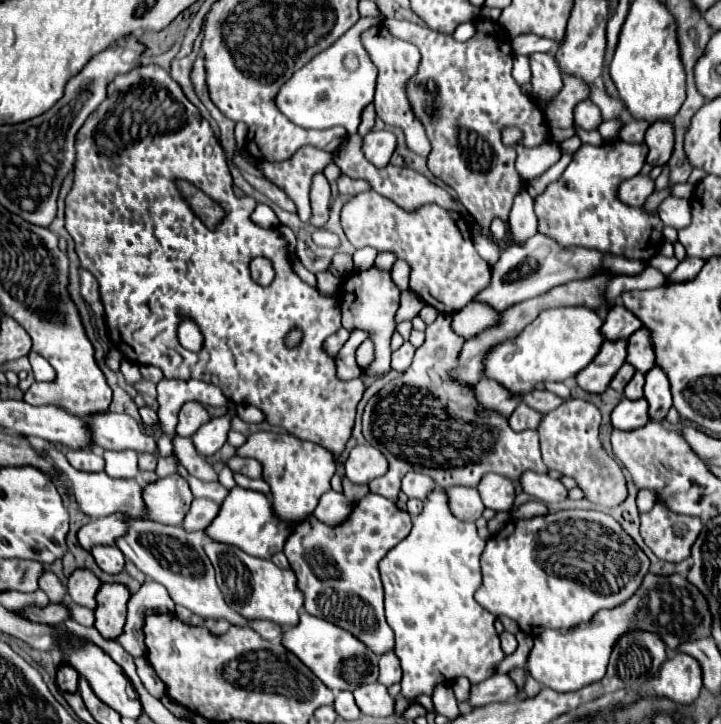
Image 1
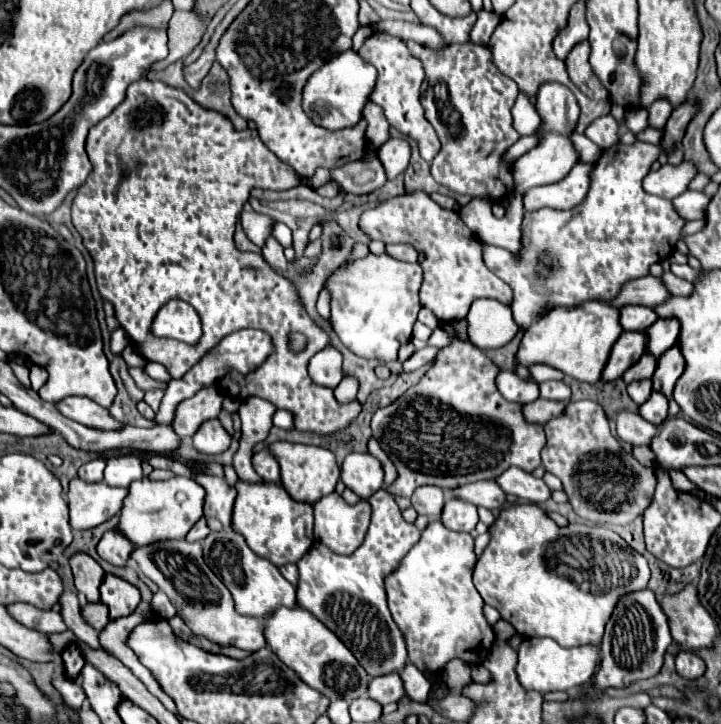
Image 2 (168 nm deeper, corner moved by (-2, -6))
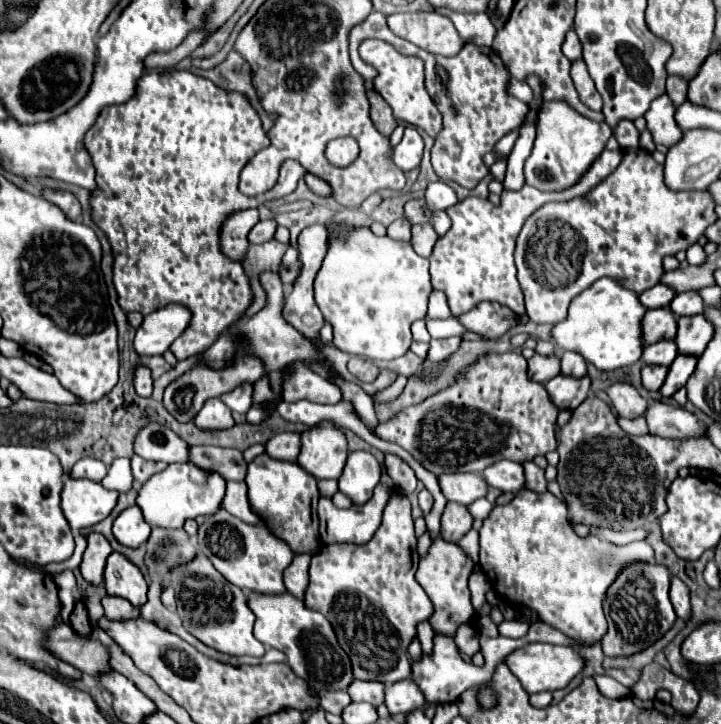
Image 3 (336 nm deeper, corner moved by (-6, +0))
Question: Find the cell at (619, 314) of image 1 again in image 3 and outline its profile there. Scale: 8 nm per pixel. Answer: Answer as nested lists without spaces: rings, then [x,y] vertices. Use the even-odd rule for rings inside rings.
[[[656,284],[640,294],[640,304],[648,310],[652,308],[666,308],[676,294],[670,288],[664,288],[664,284]]]

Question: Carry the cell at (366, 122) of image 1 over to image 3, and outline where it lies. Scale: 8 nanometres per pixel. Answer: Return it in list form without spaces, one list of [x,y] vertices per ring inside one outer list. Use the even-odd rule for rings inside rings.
[[[366,90],[366,96],[368,96],[368,102],[370,102],[370,118],[372,118],[374,126],[376,126],[376,130],[382,136],[388,138],[394,132],[394,128],[398,126],[394,116],[392,116],[392,110],[388,108],[384,98],[376,90]]]

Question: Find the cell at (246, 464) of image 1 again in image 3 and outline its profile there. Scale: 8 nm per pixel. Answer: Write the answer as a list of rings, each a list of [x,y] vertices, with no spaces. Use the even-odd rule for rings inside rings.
[[[294,432],[276,434],[264,444],[264,448],[266,448],[266,454],[272,456],[274,460],[294,462],[300,452],[300,434],[294,434]]]

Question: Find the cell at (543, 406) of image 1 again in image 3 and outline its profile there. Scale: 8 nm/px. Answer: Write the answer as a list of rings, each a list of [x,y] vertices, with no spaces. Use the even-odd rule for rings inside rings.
[[[562,352],[562,356],[560,356],[560,374],[562,372],[566,376],[582,378],[586,374],[586,362],[582,362],[580,356],[576,356],[572,352]]]

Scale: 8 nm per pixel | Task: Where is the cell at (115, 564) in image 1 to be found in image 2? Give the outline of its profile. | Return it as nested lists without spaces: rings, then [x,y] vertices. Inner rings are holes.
[[[116,528],[108,530],[98,544],[98,554],[116,566],[124,566],[132,550],[134,550],[134,544],[128,542],[128,538],[124,538],[124,534],[120,534],[120,530]]]

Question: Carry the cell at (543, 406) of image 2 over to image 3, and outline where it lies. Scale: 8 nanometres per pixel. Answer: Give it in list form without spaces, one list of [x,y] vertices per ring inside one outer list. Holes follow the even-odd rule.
[[[556,376],[548,384],[544,384],[552,404],[558,410],[574,410],[590,392],[590,378],[570,378],[570,376]]]

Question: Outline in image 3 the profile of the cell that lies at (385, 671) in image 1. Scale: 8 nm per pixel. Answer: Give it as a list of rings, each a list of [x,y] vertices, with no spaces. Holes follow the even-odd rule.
[[[354,680],[352,688],[348,688],[348,694],[352,696],[354,702],[370,702],[372,706],[384,704],[384,692],[386,684],[370,680]]]

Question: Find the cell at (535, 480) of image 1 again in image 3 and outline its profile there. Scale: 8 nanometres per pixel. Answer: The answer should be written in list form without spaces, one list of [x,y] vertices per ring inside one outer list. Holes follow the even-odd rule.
[[[500,460],[500,464],[492,464],[492,468],[486,468],[484,478],[488,486],[498,488],[502,492],[516,494],[526,486],[522,464],[512,464],[510,460]]]

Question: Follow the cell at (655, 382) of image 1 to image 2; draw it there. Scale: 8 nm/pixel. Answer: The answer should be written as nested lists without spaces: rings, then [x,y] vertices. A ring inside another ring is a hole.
[[[680,344],[668,348],[660,358],[658,358],[658,368],[652,376],[654,390],[660,390],[668,398],[672,398],[672,388],[676,380],[684,372],[684,356],[680,354]]]

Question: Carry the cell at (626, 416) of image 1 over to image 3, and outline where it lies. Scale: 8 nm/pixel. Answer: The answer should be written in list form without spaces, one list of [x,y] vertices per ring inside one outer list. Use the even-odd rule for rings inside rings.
[[[676,356],[676,360],[670,364],[666,380],[664,380],[662,388],[660,388],[660,394],[664,398],[670,398],[676,390],[680,390],[686,384],[688,376],[696,368],[696,360],[698,358],[694,358],[694,356]]]

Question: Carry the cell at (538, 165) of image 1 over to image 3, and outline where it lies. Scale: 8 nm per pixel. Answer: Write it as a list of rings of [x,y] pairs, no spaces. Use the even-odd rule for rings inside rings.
[[[566,100],[542,102],[536,120],[536,140],[530,156],[524,162],[526,184],[544,192],[564,190],[572,186],[576,178],[580,178],[590,168],[594,158],[600,156],[610,136],[612,128],[608,124],[596,124],[594,120],[584,118]]]

